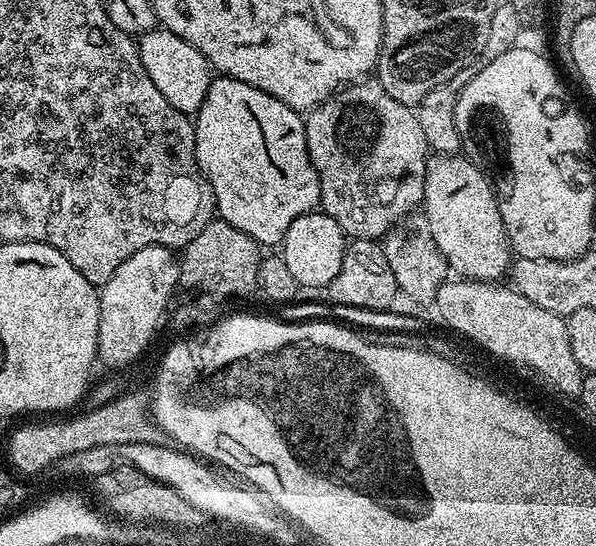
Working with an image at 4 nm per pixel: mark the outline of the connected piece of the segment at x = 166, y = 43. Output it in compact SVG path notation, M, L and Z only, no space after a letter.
M165 28L150 30L147 34L141 35L137 43L144 72L148 72L152 84L160 88L164 100L168 100L168 104L172 104L172 108L176 108L182 114L197 115L212 81L210 61L200 52L196 52L196 48L188 44L188 40L180 40L180 36Z

